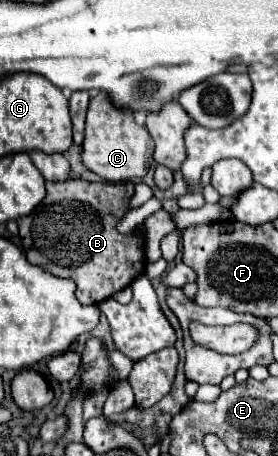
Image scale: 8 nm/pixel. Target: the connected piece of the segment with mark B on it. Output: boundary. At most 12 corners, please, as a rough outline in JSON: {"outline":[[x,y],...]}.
{"outline":[[46,183],[30,263],[96,305],[146,271],[132,183]]}

